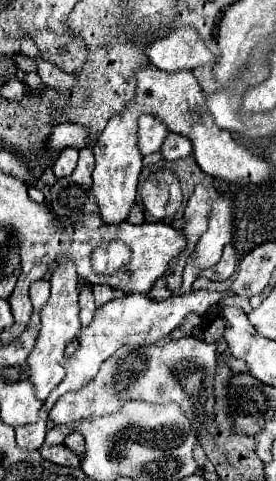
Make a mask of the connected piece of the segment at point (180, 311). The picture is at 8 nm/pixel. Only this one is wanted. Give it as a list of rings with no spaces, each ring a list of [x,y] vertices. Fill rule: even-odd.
[[[192,291],[192,293],[186,293],[186,295],[174,295],[166,301],[152,301],[148,299],[148,295],[142,295],[142,293],[132,293],[132,295],[124,295],[124,297],[118,297],[114,301],[108,301],[106,305],[98,307],[92,323],[88,327],[82,327],[80,329],[80,335],[78,335],[78,349],[74,355],[70,355],[66,361],[64,361],[64,369],[66,369],[66,377],[62,379],[62,383],[50,393],[50,397],[44,401],[42,409],[40,409],[40,419],[32,425],[22,425],[22,427],[16,427],[16,443],[20,449],[28,449],[28,451],[34,451],[34,449],[40,449],[42,443],[44,443],[44,435],[46,435],[46,419],[48,419],[48,411],[54,407],[54,403],[58,401],[60,395],[68,393],[68,391],[78,391],[80,387],[84,387],[86,383],[90,383],[100,365],[116,351],[120,349],[122,345],[148,345],[148,343],[154,343],[162,337],[168,337],[182,321],[188,313],[196,311],[198,315],[204,315],[208,311],[210,305],[218,303],[220,299],[224,299],[224,293],[220,291]]]

